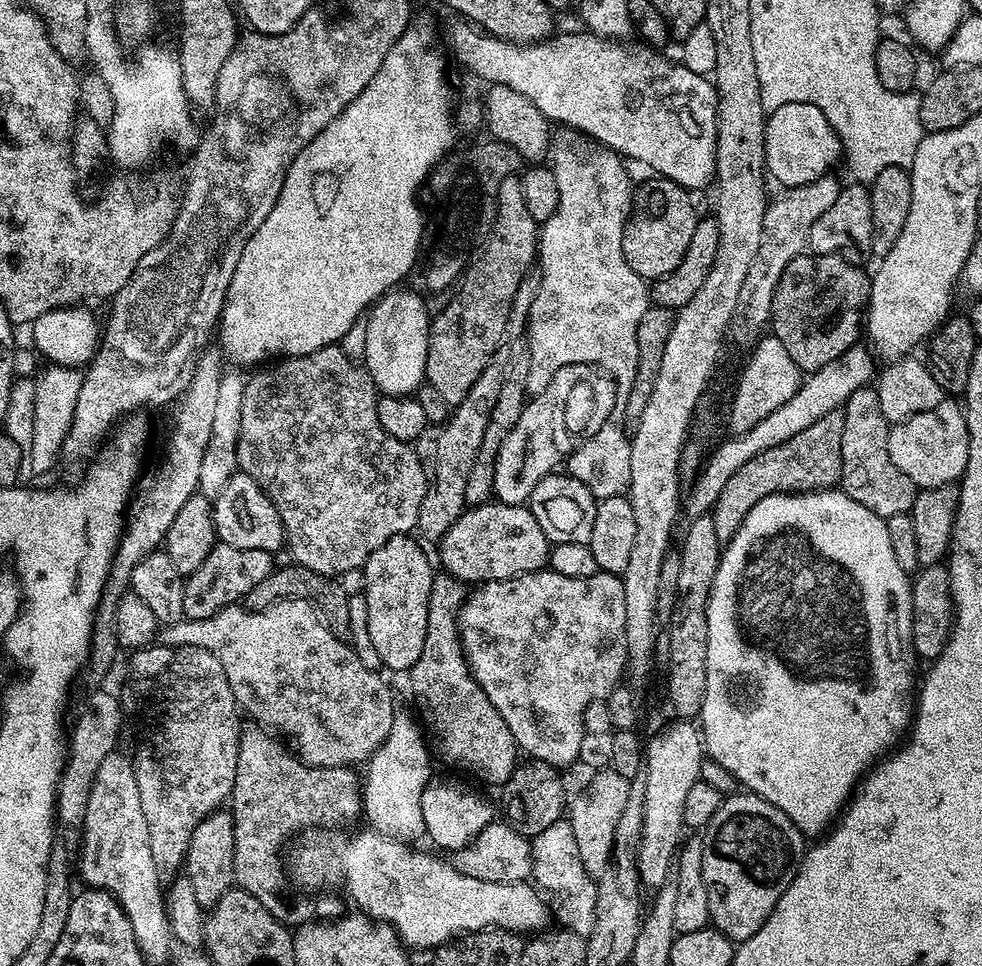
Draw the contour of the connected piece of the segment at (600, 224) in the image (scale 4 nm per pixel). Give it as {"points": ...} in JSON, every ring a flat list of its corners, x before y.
{"points":[[567,132,555,143,552,150,550,167,558,182,558,208,545,224,538,228,538,272,540,268,540,285,532,296,532,305,528,308,528,344,526,340,526,360,528,356,528,372,526,371,526,388,535,394,550,386,550,378,562,370,562,366,571,364,590,364,605,372,616,382,617,393,627,394,634,382,634,374,638,370,638,322,642,322,642,314,650,307,650,288,640,275,630,270,630,262,626,262,622,242,624,241,624,226,630,219,634,203,634,184,628,181,628,170,624,166,623,157,616,154,612,148,604,145,592,145,591,141,581,133]]}

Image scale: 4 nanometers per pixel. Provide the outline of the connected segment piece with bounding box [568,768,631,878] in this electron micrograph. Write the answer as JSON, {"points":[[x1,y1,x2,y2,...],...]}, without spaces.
{"points":[[611,768,599,769,593,773,594,782,588,794,571,799,568,808,568,820,578,842,578,851,582,859,582,866,593,878,603,876,608,865,611,864,612,848,614,846,614,830,617,829,618,820,625,810,629,800,631,781,628,781]]}

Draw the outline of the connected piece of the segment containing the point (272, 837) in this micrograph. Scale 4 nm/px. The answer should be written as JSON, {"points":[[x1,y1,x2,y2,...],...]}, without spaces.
{"points":[[255,722,240,729,238,766,230,797,234,822,234,884,258,898,258,902,278,918,278,922,299,926,327,917,328,908,324,904,312,904,309,908,295,908,288,904,283,892,286,864,280,861,280,851,288,839,291,841,305,830,317,826,352,826,348,824,356,819,359,821,362,816,362,784,358,776,356,780,352,768,272,768,271,738]]}

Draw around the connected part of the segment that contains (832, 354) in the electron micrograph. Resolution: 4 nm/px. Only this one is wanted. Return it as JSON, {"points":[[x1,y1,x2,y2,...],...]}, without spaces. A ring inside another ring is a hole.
{"points":[[801,254,786,266,774,290,770,332,786,346,801,373,817,372,861,339,872,281,868,272,856,267,860,266,839,254]]}

